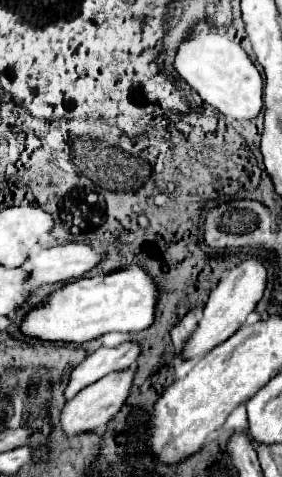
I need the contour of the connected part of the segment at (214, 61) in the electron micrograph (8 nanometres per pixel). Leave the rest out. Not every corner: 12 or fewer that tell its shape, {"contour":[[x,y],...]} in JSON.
{"contour":[[203,19],[177,73],[227,119],[253,121],[263,79],[239,43]]}

